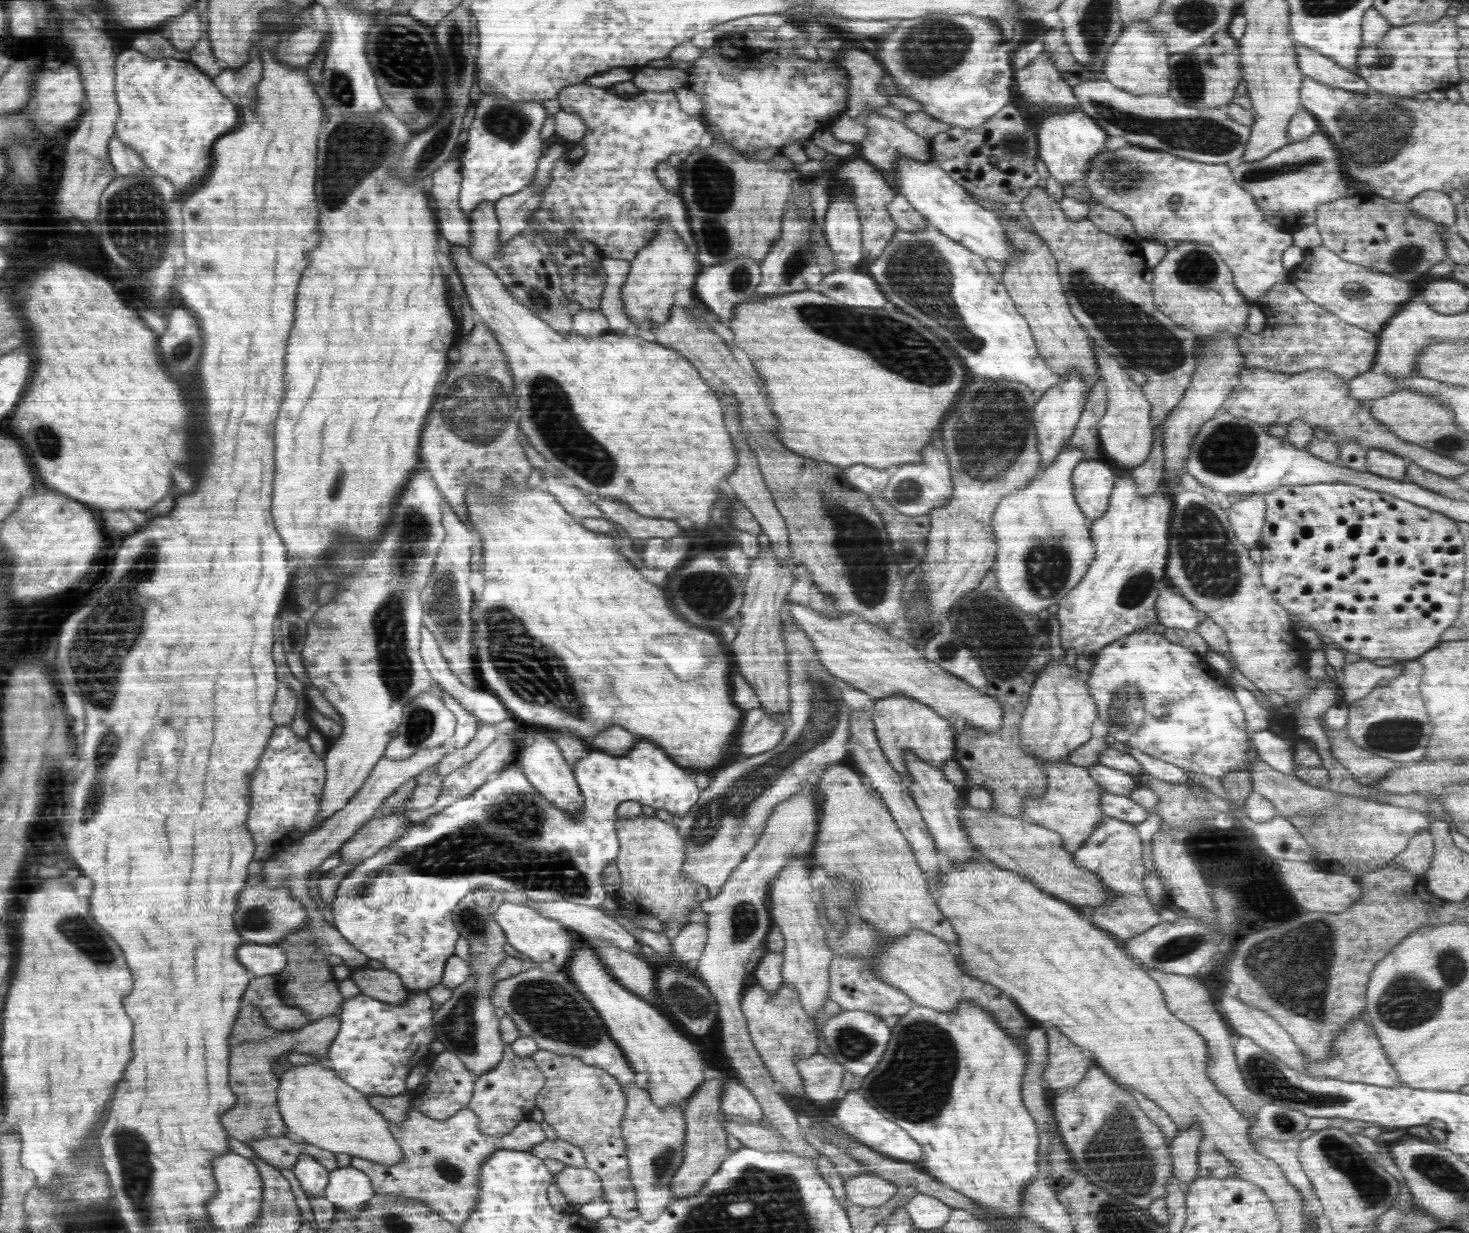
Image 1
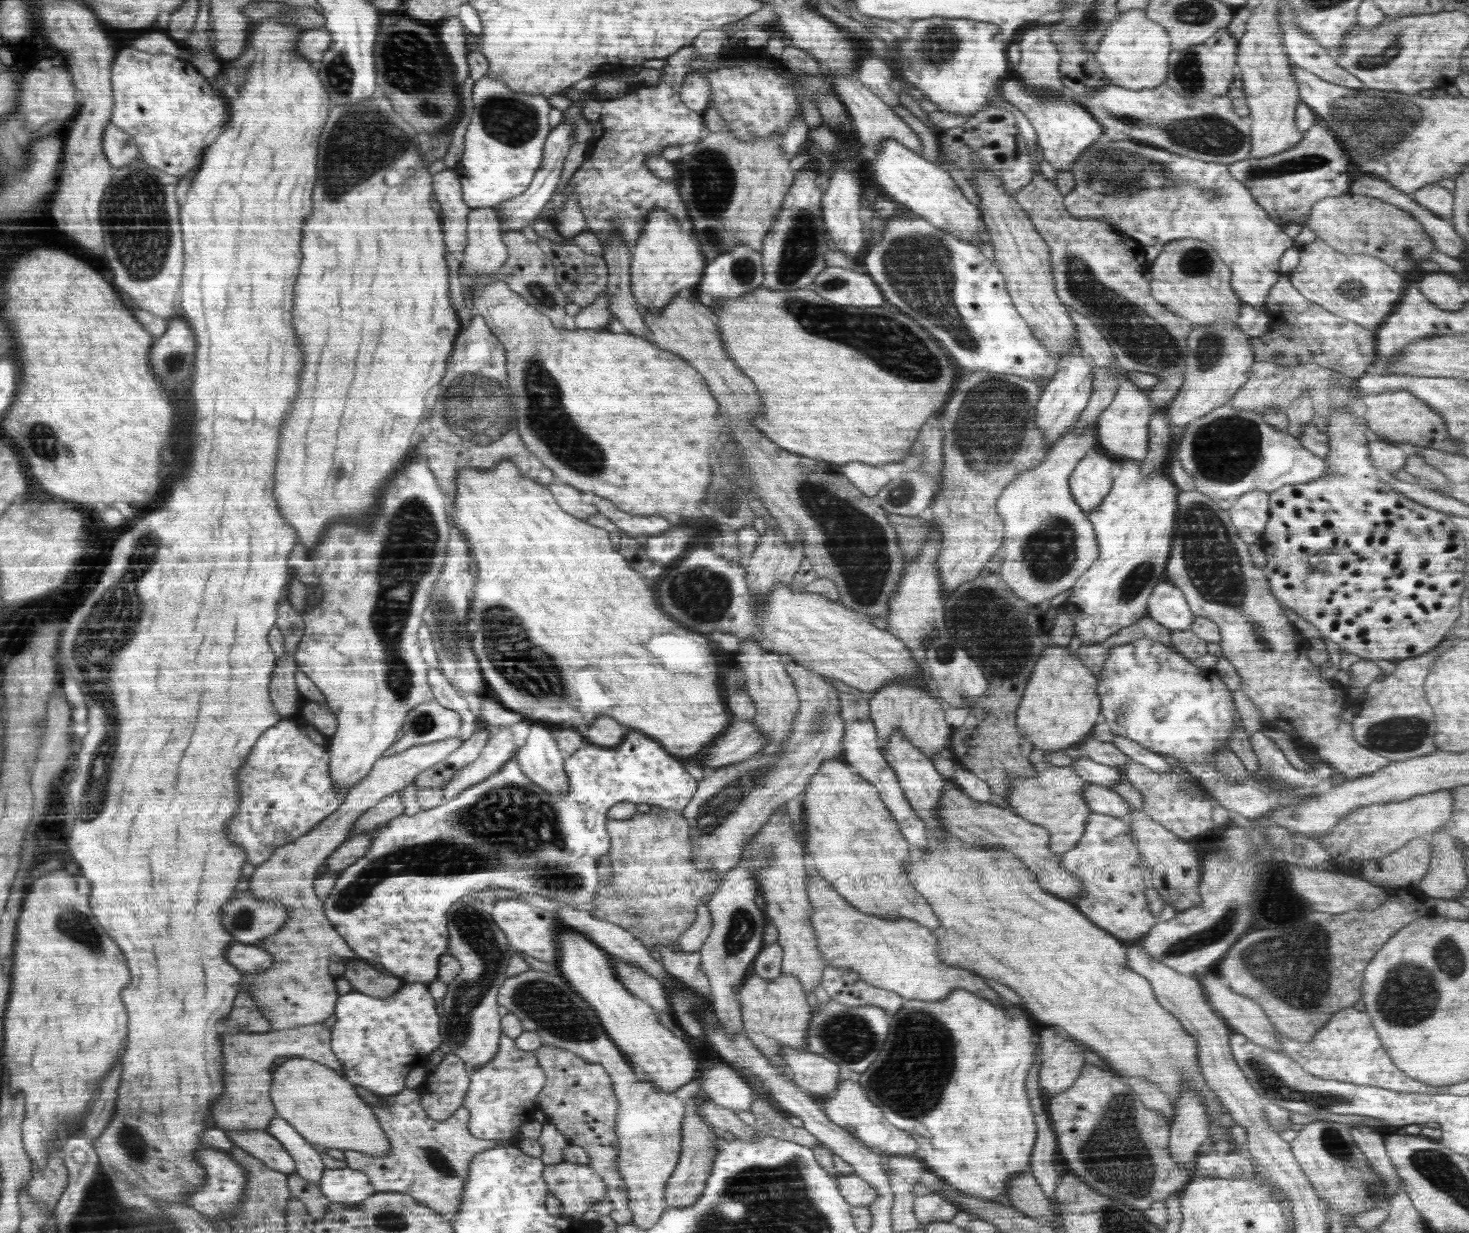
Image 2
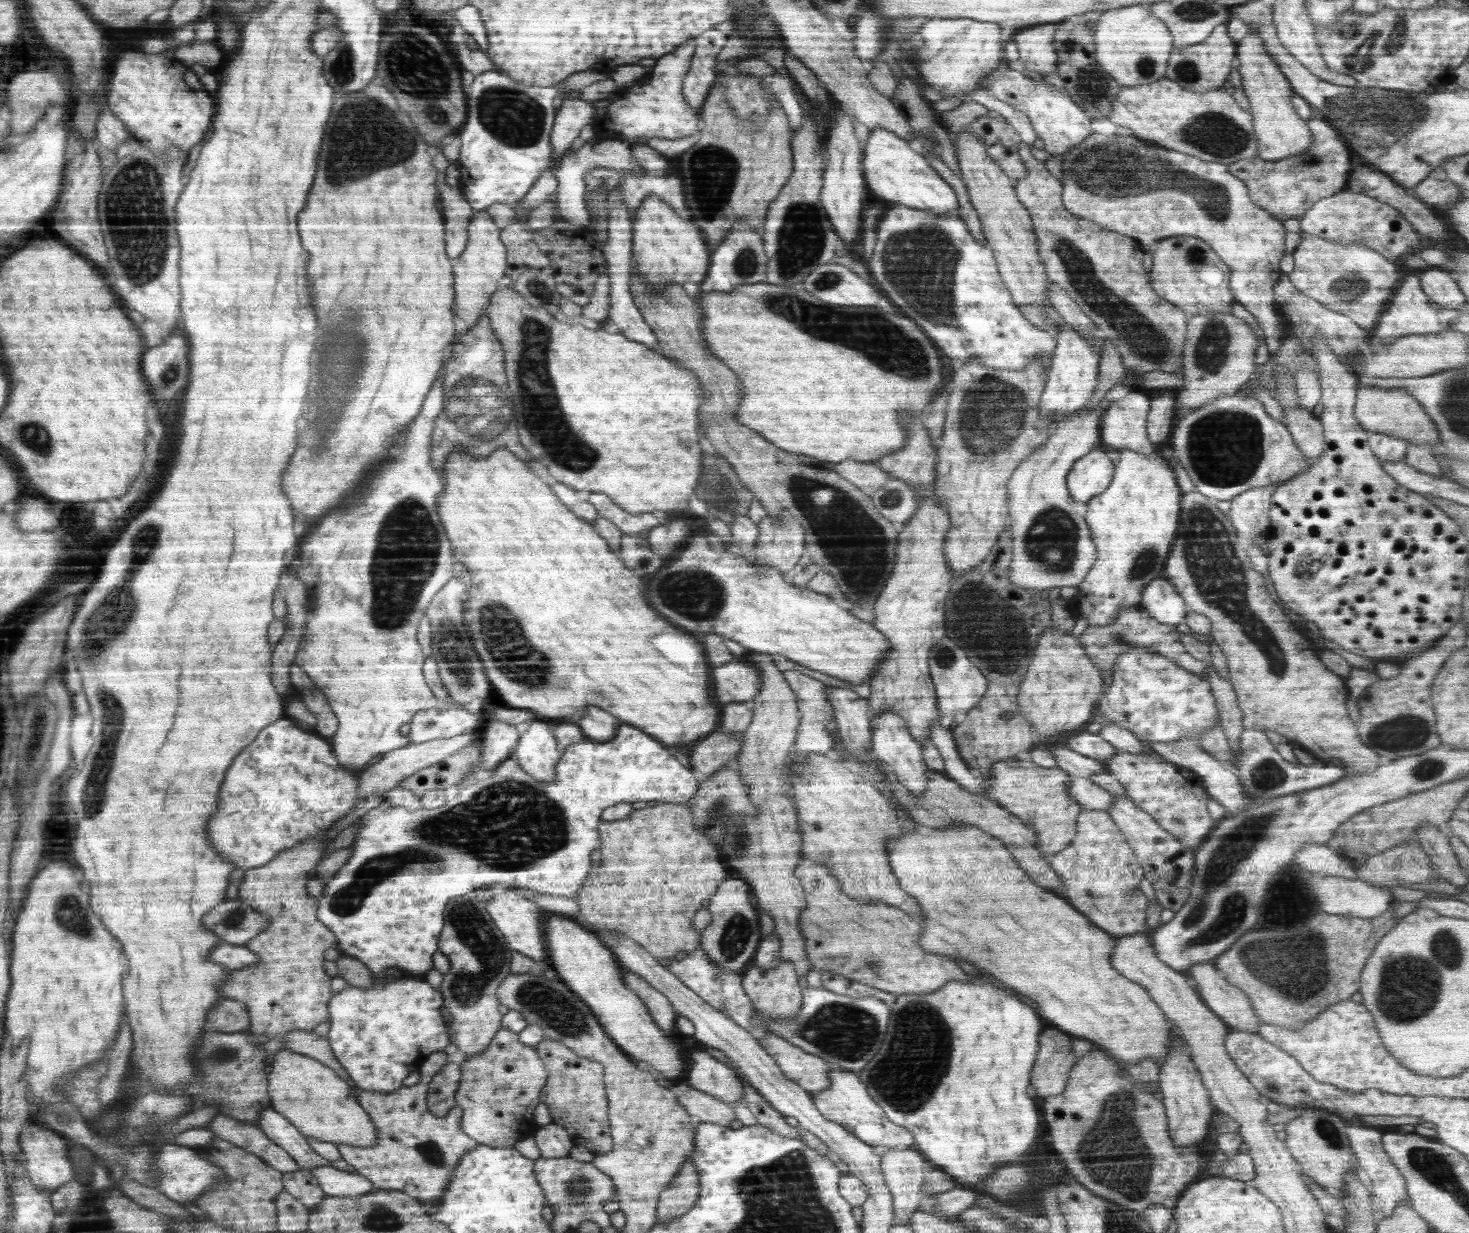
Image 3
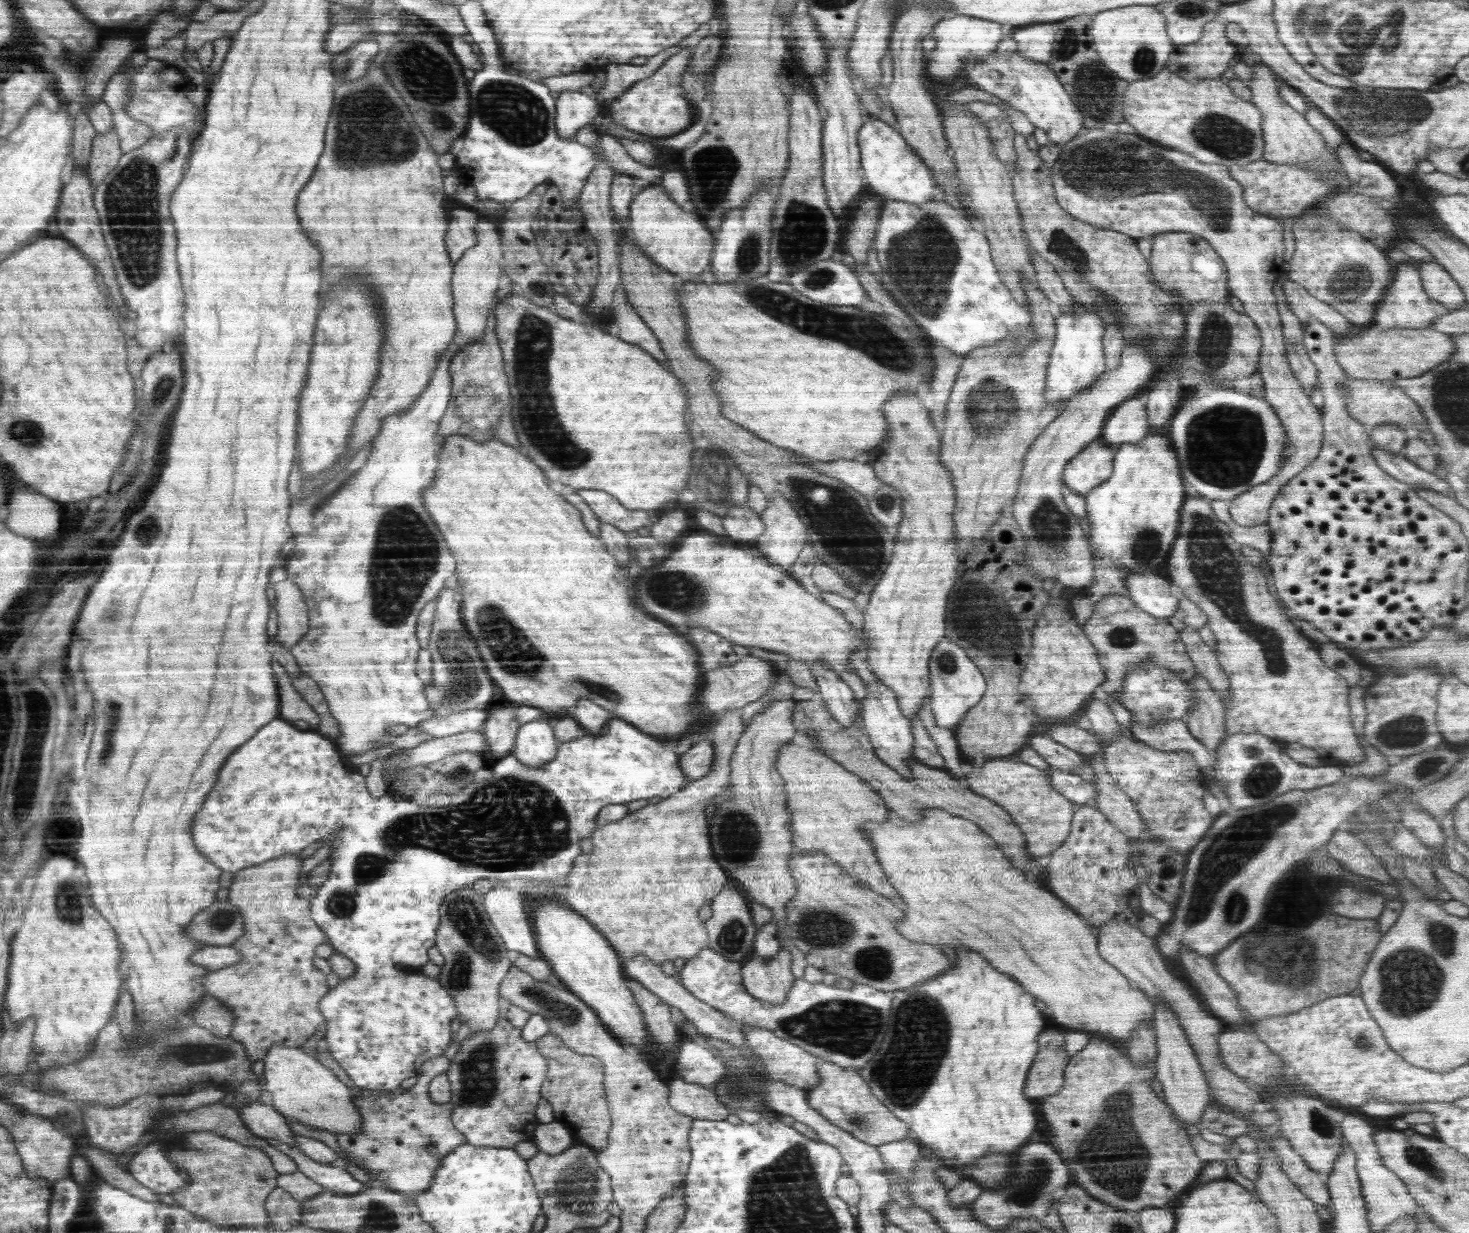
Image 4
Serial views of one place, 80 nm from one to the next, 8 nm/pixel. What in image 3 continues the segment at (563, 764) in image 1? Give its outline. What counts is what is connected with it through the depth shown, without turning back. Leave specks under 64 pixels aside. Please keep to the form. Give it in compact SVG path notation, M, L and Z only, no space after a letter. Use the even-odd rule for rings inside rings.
M532 722L514 749L514 756L528 774L542 782L556 781L562 751L553 728L544 722Z

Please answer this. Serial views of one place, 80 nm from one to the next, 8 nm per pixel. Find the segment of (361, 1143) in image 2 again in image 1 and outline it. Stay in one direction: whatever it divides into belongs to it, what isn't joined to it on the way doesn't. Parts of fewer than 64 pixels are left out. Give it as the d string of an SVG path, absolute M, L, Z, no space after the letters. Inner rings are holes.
M318 1062L294 1066L279 1078L278 1107L290 1133L334 1154L365 1158L388 1166L404 1161L404 1151L388 1121L368 1104L366 1095Z

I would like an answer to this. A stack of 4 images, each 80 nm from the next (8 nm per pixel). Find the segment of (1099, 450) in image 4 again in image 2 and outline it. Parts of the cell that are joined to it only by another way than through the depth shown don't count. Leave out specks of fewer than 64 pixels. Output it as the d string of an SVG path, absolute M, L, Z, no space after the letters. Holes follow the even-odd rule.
M1091 452L1082 458L1070 476L1069 488L1076 504L1085 513L1095 508L1110 492L1119 469L1108 456Z

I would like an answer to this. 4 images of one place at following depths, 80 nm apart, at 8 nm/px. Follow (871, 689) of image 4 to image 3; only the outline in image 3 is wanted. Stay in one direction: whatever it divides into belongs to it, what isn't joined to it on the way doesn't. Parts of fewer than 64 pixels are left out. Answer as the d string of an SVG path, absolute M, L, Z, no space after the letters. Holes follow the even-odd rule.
M894 711L872 714L872 741L873 756L885 763L897 776L897 779L915 796L921 797L927 785L927 774L932 771L927 767L921 753L921 746L906 730L905 720Z

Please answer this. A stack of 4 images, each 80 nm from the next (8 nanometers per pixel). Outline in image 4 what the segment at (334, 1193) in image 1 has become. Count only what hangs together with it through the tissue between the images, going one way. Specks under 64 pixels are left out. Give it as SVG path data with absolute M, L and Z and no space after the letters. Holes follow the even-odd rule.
M279 1145L282 1152L294 1159L297 1164L297 1170L310 1177L314 1182L321 1184L324 1189L330 1192L353 1195L366 1190L362 1182L354 1179L342 1164L320 1164L302 1154L296 1147L288 1145Z

